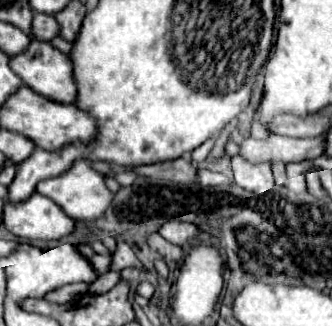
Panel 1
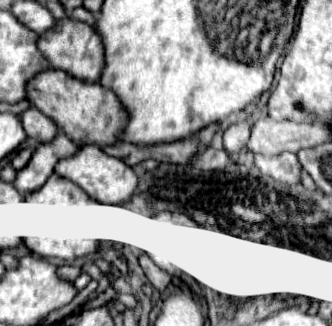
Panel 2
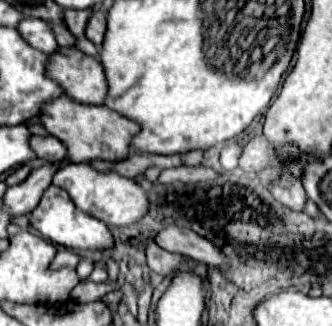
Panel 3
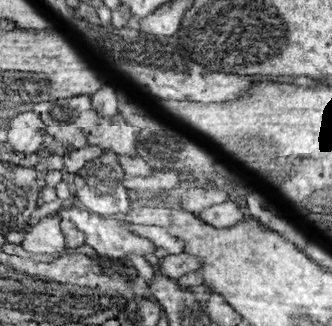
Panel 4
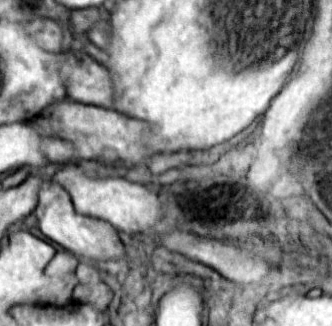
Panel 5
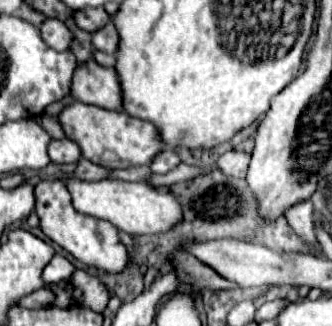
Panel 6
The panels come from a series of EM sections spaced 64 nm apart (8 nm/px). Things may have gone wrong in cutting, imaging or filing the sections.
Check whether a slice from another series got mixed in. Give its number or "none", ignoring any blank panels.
4

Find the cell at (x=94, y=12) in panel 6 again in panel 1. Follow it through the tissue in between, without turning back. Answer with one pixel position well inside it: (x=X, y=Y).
(x=44, y=28)

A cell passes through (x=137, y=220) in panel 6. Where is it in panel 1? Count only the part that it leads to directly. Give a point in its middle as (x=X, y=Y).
(x=82, y=193)

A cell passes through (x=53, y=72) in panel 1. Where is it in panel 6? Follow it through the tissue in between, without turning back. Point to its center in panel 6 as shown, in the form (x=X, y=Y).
(x=93, y=84)

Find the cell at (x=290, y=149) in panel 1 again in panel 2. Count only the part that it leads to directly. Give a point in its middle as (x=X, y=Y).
(x=268, y=136)

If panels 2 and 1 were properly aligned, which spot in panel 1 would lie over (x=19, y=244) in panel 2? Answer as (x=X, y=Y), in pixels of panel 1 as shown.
(x=6, y=228)

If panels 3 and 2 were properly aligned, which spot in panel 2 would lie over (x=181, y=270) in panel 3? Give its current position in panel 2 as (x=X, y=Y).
(x=178, y=298)

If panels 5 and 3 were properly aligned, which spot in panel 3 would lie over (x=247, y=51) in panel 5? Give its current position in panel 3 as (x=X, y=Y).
(x=247, y=51)

